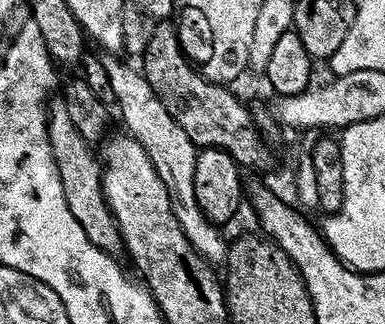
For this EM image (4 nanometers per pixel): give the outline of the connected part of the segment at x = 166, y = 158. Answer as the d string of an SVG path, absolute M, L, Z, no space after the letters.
M108 58L105 64L103 61L102 72L108 75L108 84L116 95L120 116L128 127L125 128L127 135L135 138L146 150L150 162L154 162L154 170L158 170L158 178L162 178L172 199L174 218L178 218L182 234L186 234L196 253L213 266L223 265L228 254L228 244L220 233L223 231L208 221L194 198L194 162L198 151L196 143L186 134L186 130L182 130L182 126L178 126L178 122L174 122L174 118L170 118L170 110L162 106L143 71L136 69L135 72L130 65L116 59L120 58Z

